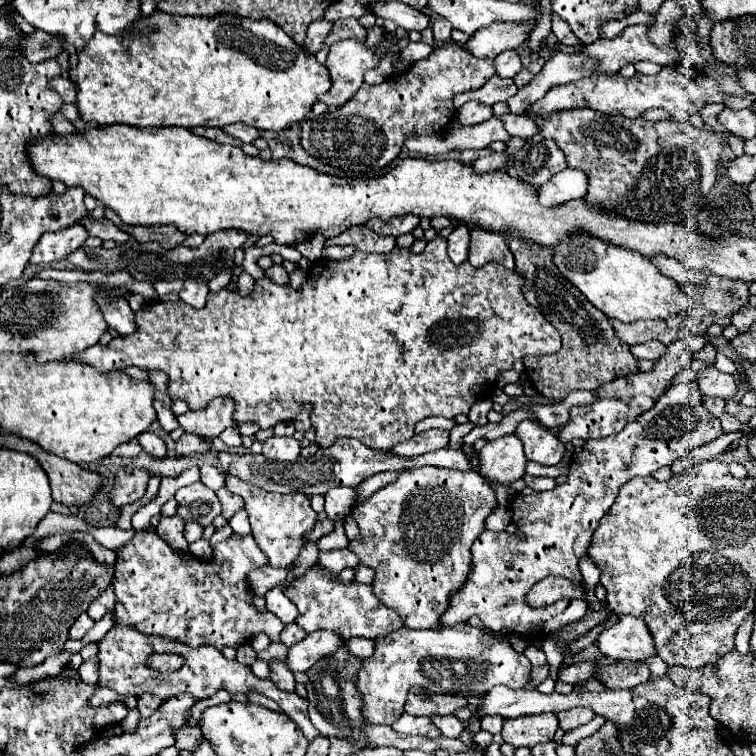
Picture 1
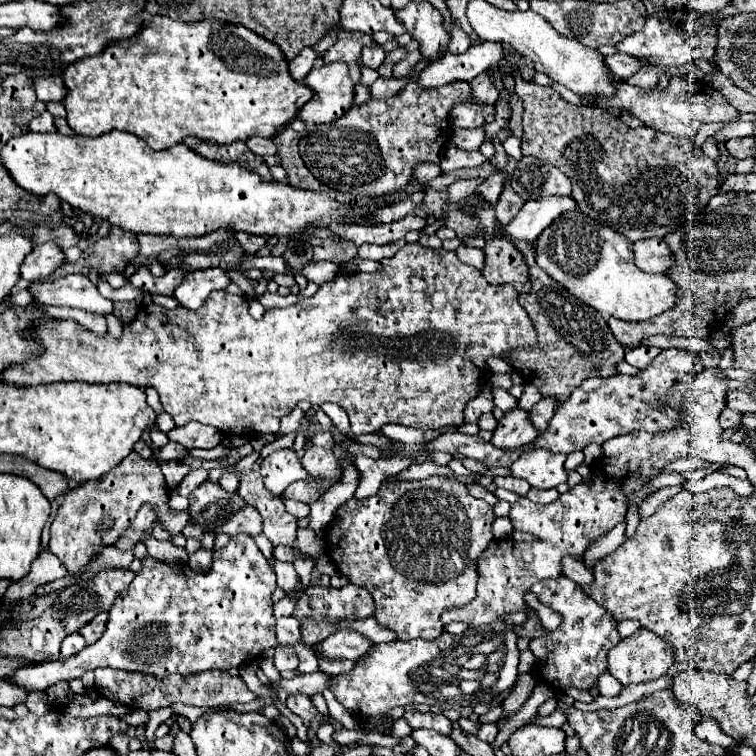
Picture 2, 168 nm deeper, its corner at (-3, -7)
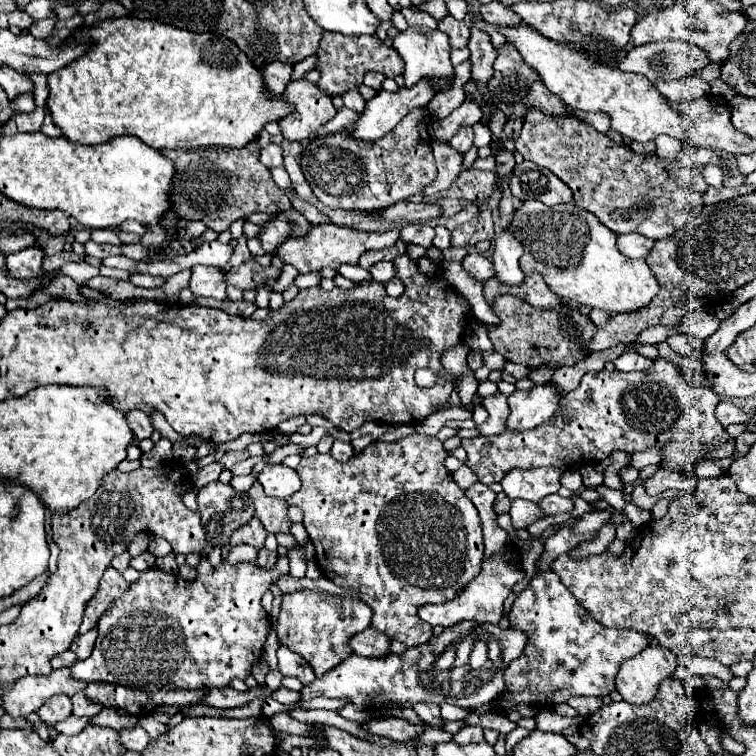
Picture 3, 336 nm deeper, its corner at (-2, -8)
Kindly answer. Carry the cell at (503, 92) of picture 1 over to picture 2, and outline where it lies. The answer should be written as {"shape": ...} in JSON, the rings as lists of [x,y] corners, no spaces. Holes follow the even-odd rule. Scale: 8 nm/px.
{"shape":[[[460,103],[452,107],[452,123],[456,127],[476,127],[476,125],[484,125],[486,117],[494,115],[494,105],[480,105],[480,103]]]}

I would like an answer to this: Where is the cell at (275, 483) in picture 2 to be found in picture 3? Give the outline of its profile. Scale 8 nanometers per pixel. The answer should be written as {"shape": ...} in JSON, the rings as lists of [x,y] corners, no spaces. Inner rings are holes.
{"shape":[[[283,464],[265,466],[263,472],[257,476],[257,480],[261,482],[265,494],[273,496],[273,498],[287,498],[287,496],[295,494],[301,486],[295,470],[283,466]]]}

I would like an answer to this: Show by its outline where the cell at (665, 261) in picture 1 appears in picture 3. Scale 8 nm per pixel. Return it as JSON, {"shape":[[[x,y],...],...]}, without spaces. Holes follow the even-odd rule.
{"shape":[[[631,232],[631,234],[619,234],[617,236],[617,248],[619,248],[619,252],[625,254],[625,256],[629,256],[629,258],[641,258],[641,260],[645,260],[647,254],[651,252],[653,244],[655,242],[651,238],[645,238],[645,236],[635,234],[635,232]]]}

